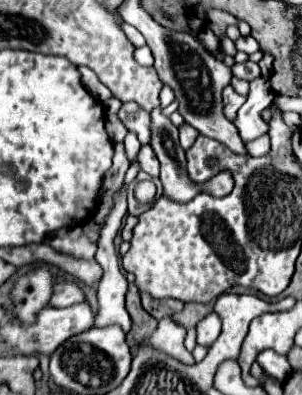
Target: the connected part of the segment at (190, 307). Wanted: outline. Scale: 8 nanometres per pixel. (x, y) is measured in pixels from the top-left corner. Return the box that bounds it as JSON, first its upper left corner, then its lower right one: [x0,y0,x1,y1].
[172,303,214,329]

